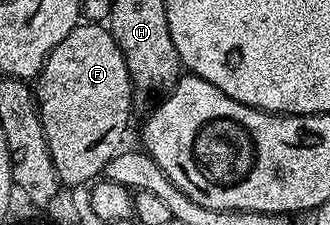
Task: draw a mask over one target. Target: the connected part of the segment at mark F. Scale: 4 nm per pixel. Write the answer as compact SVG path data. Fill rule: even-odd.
M82 21L77 24L75 29L71 29L71 33L67 37L63 37L63 41L59 41L59 45L55 45L55 49L51 49L43 69L36 77L35 94L37 108L40 111L43 129L46 133L47 145L50 147L50 155L54 159L54 167L60 182L69 189L80 183L92 184L104 172L105 166L111 161L111 157L115 157L118 151L122 150L124 143L121 142L125 139L125 130L129 127L129 114L133 111L133 99L135 100L133 82L127 73L127 61L123 61L123 53L119 49L115 37L109 32L108 26Z

